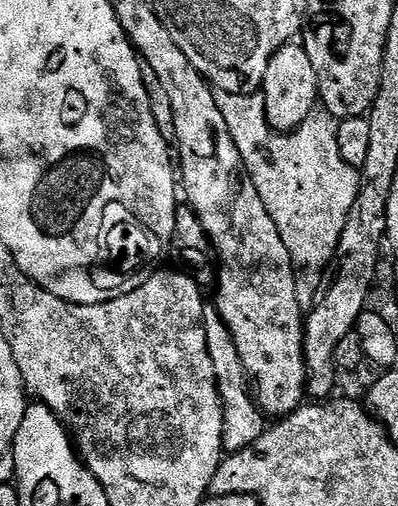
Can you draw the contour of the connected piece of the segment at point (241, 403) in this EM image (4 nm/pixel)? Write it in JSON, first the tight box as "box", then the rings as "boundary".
{"box":[205,306,267,453],"boundary":[[[209,306],[205,309],[205,333],[207,334],[207,350],[211,354],[211,362],[215,366],[217,393],[221,395],[221,410],[223,412],[221,447],[226,453],[238,452],[251,446],[251,442],[255,442],[255,438],[259,438],[259,434],[265,432],[267,420],[259,411],[257,401],[250,391],[251,385],[243,370],[243,362],[235,350],[231,330],[227,330],[216,307]]]}

